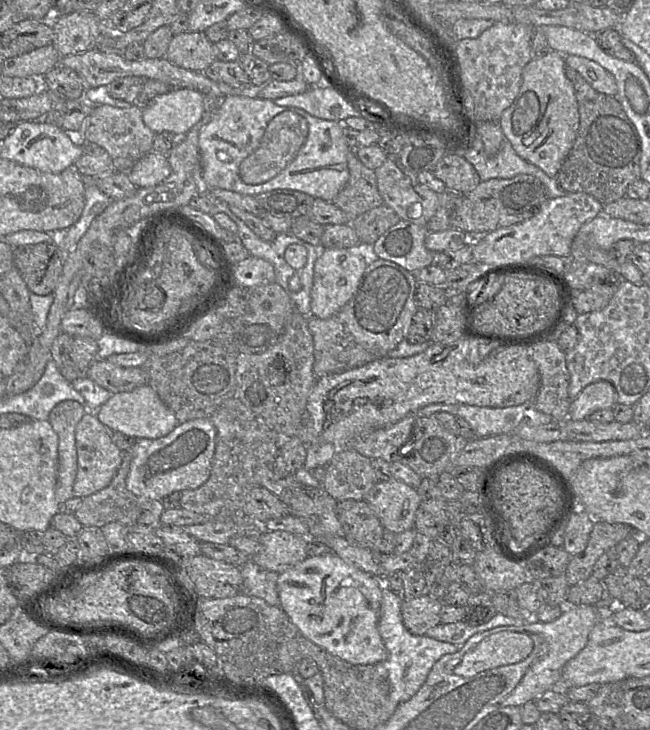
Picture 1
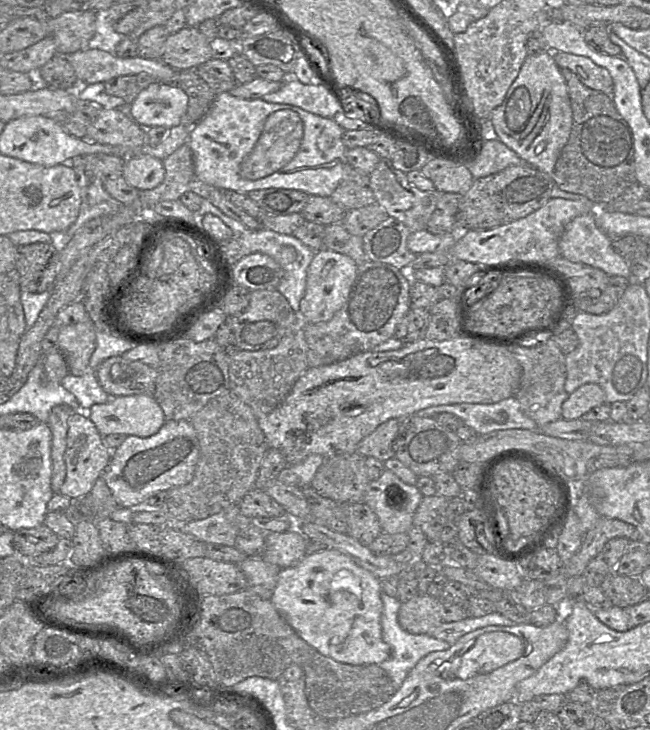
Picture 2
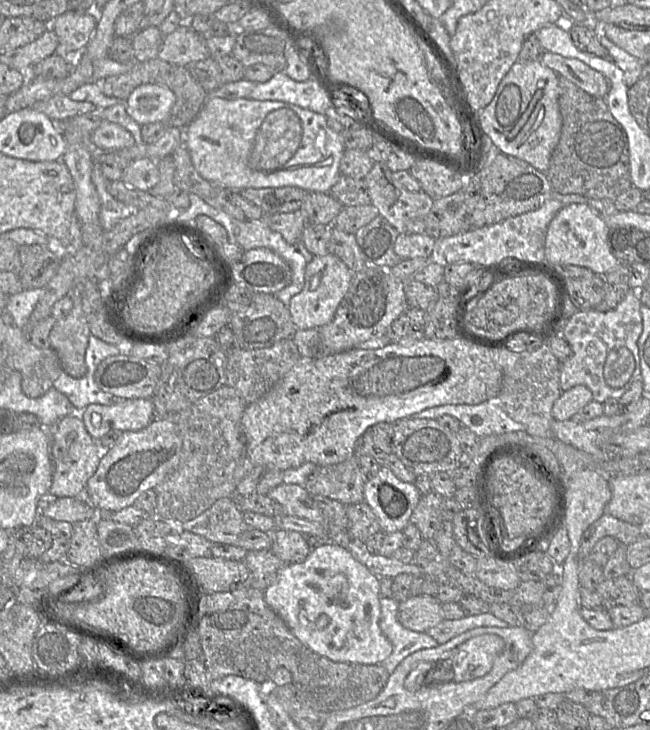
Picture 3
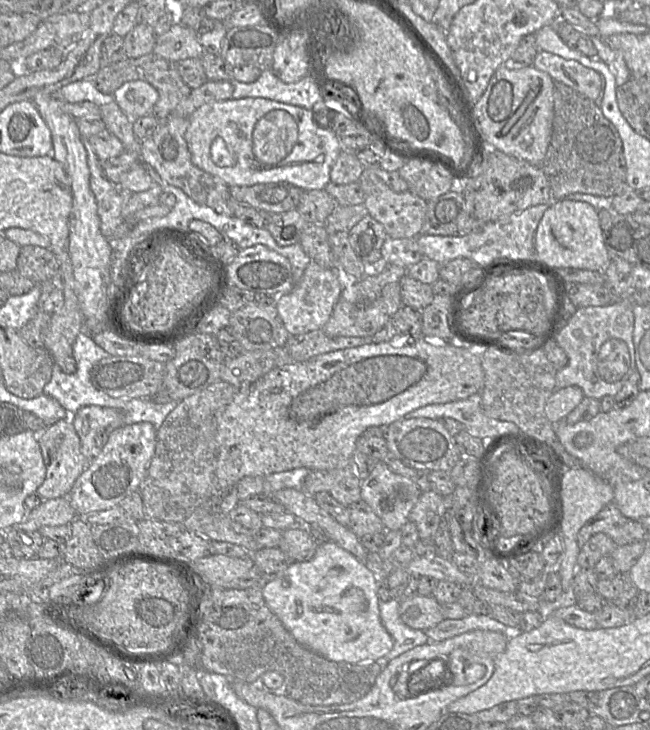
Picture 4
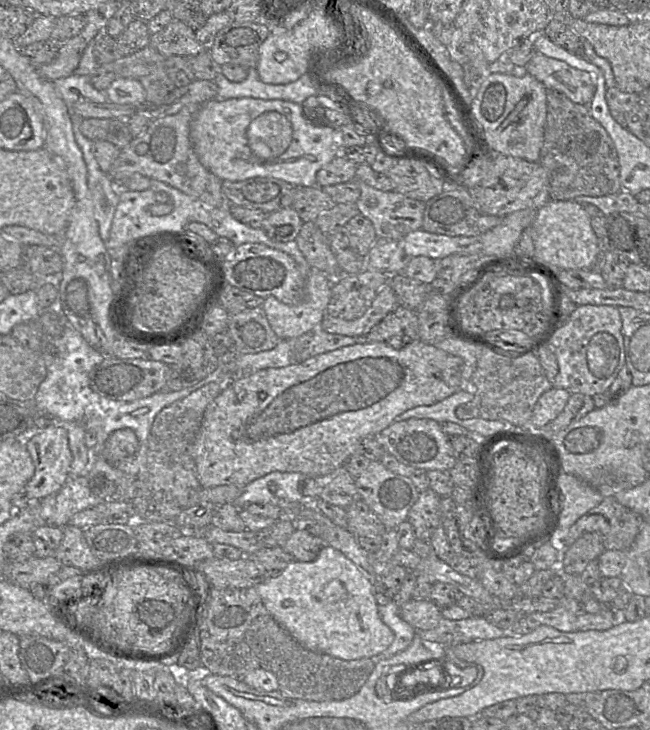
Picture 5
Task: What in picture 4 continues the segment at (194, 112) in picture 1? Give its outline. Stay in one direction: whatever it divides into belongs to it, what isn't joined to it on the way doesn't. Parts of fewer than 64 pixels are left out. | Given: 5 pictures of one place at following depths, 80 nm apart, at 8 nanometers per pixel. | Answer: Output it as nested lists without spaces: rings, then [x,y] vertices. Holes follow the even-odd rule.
[[[145,81],[126,82],[112,96],[123,113],[132,120],[153,114],[159,98],[157,90]]]

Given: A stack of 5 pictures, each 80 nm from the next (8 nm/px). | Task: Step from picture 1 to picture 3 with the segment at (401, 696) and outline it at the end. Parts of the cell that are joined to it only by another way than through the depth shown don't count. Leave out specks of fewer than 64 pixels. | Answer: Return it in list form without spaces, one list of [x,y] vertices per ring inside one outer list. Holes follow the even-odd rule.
[[[380,598],[380,627],[393,645],[393,652],[382,664],[391,674],[410,654],[438,646],[427,632],[415,632],[405,628],[398,620],[399,602],[393,598]]]

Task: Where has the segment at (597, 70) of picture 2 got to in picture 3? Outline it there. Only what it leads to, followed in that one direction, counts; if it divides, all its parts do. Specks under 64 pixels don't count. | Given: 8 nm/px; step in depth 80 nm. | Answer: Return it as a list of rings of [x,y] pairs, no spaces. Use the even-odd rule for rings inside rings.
[[[544,52],[540,61],[559,76],[567,78],[586,93],[606,98],[608,79],[599,71],[576,58],[566,58],[552,52]]]

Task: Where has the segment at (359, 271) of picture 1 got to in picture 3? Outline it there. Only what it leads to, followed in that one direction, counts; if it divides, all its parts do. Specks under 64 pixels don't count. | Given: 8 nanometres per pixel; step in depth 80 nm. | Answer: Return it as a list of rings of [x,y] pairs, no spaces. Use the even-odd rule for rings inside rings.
[[[333,253],[314,256],[306,265],[302,290],[294,295],[287,307],[298,330],[319,328],[329,323],[344,298],[353,278],[348,266]]]

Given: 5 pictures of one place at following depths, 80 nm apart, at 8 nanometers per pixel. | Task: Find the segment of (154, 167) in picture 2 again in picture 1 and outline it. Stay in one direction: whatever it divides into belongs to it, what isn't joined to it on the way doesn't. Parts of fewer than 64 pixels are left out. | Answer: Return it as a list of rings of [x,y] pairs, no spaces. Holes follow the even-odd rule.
[[[150,151],[127,174],[137,188],[147,188],[160,184],[170,173],[167,154]]]

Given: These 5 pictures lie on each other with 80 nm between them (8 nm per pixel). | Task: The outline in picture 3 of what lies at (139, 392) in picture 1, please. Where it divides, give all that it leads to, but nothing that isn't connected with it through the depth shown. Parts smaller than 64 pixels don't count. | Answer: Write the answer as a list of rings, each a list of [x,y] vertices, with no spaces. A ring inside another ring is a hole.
[[[150,398],[127,399],[112,405],[90,404],[77,413],[95,441],[113,430],[141,430],[155,419],[155,408]]]

